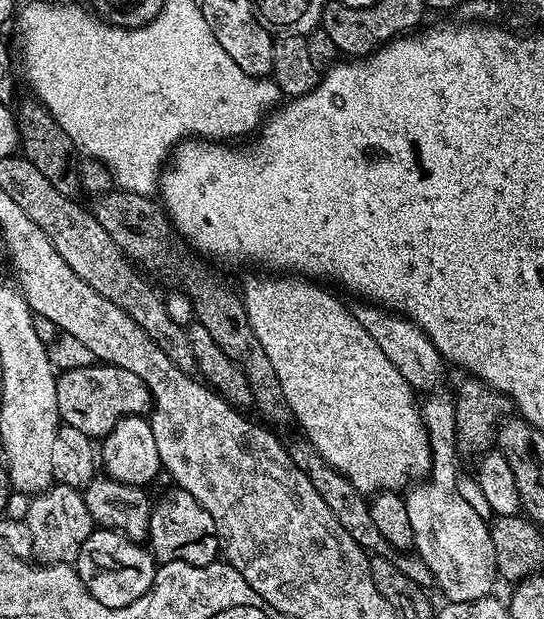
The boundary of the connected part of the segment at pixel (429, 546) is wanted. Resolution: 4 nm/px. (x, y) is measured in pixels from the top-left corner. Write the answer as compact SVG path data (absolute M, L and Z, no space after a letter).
M430 396L427 402L421 403L422 407L422 423L426 426L426 431L430 437L430 472L425 480L419 481L417 484L411 485L409 489L405 491L404 497L406 500L406 507L408 508L408 520L412 520L412 532L414 533L414 545L413 549L417 554L422 557L424 564L428 564L430 569L430 577L436 583L440 589L446 593L444 596L446 602L475 602L481 598L491 597L495 593L494 581L499 581L500 575L498 573L498 565L496 564L496 548L492 544L492 536L490 535L490 526L488 522L478 515L478 510L469 502L468 499L462 495L462 490L458 487L458 461L460 461L460 455L458 452L458 439L456 438L456 424L454 423L454 404L449 397L447 398L434 398L438 396Z

